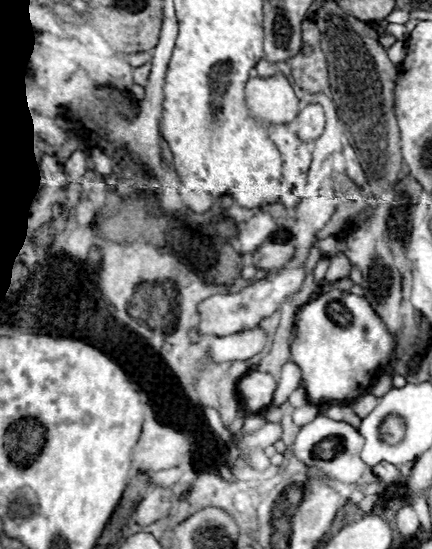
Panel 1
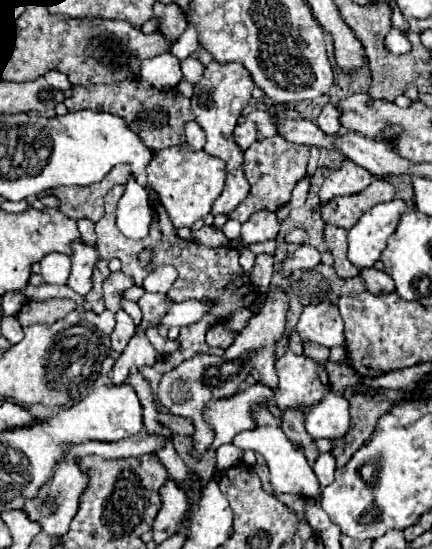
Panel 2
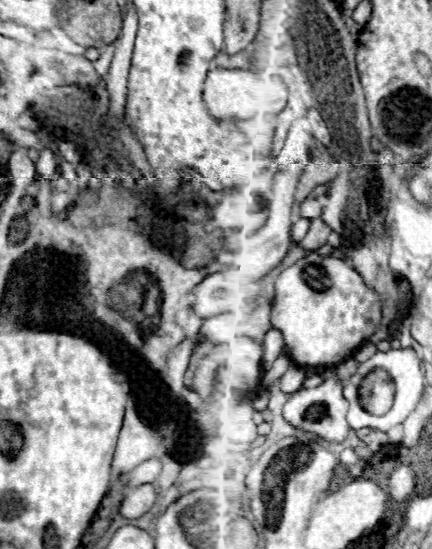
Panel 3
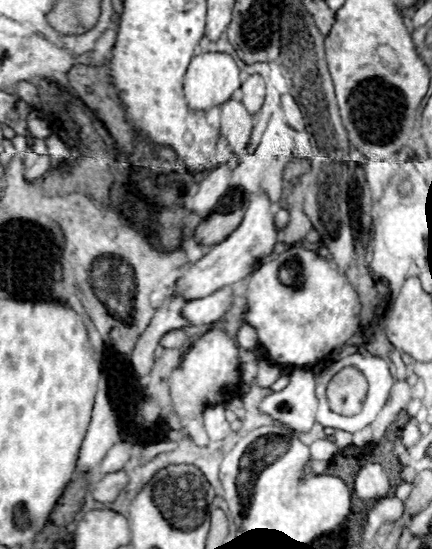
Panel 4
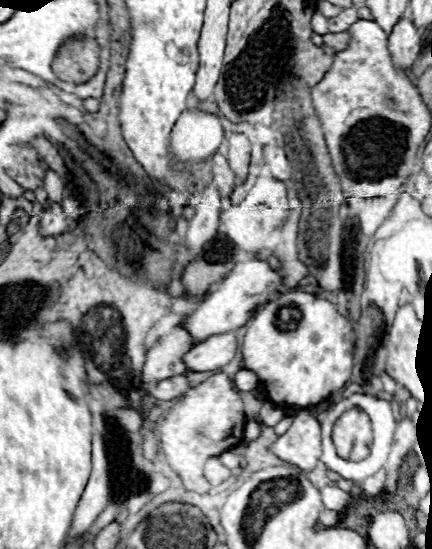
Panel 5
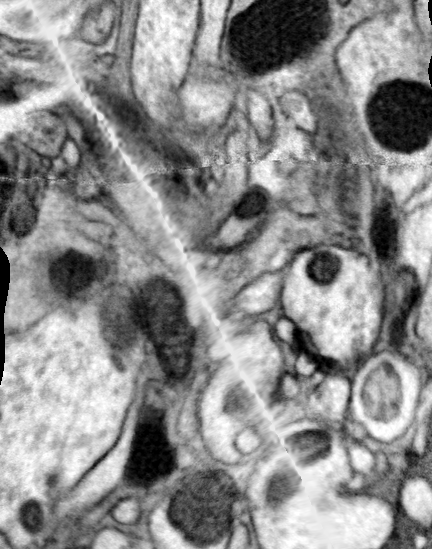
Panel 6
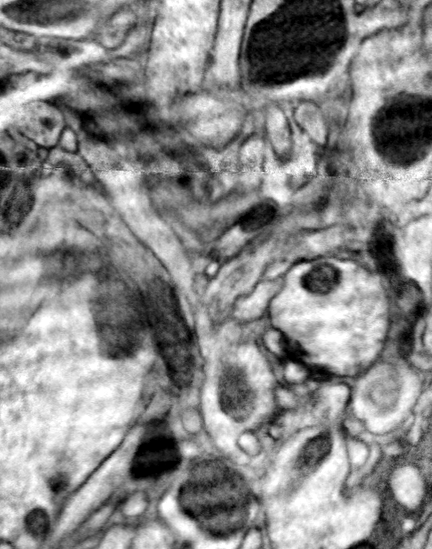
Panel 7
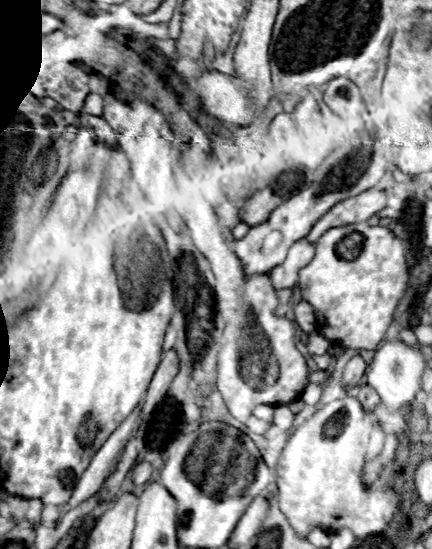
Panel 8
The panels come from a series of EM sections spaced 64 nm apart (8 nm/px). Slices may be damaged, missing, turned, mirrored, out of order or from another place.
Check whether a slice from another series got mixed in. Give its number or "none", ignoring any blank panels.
2

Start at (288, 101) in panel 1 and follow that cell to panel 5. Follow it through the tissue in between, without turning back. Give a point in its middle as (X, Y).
(194, 136)

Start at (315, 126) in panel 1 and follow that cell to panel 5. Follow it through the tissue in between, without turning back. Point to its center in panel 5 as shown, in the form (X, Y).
(239, 150)

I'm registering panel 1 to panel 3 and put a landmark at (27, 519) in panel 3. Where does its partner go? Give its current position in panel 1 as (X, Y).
(37, 521)

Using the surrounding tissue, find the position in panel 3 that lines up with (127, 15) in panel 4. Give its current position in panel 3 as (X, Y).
(142, 34)

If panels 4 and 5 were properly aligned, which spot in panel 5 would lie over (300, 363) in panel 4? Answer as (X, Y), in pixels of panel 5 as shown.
(301, 403)

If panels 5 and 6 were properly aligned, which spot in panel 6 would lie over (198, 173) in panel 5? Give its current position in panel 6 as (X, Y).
(218, 132)

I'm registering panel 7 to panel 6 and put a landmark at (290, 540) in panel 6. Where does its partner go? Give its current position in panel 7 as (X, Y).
(296, 540)

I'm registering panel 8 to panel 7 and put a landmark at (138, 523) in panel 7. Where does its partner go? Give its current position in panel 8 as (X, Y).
(144, 490)

